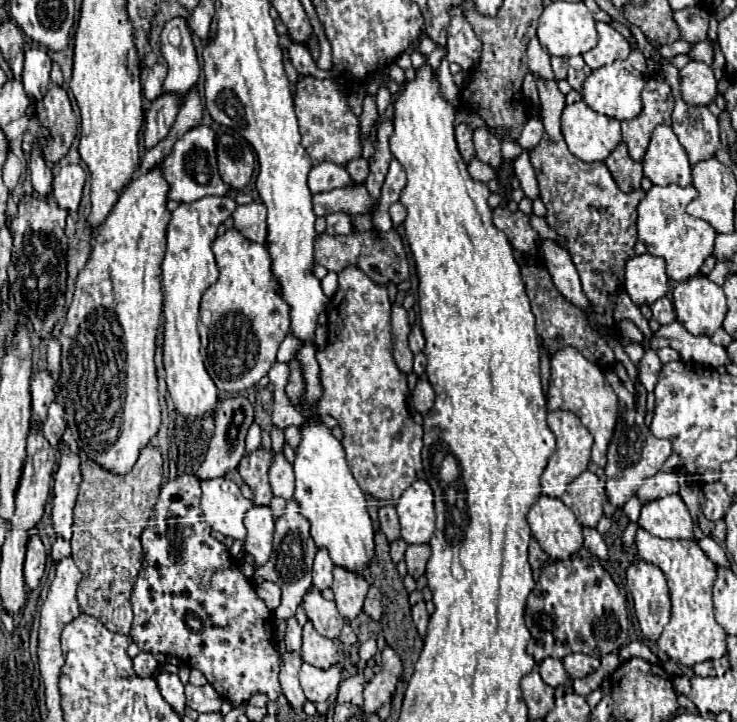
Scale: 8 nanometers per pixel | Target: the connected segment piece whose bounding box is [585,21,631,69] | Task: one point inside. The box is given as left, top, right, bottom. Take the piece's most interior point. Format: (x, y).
(612, 45)

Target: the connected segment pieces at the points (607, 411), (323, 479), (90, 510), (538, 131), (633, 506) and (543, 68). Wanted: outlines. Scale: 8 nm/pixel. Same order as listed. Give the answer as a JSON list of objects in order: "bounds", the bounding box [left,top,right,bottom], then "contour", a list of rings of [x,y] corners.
[{"bounds":[547,345,617,467],"contour":[[[567,345],[553,353],[551,357],[551,379],[549,379],[549,391],[547,391],[547,411],[565,409],[575,413],[581,423],[589,429],[589,433],[595,439],[593,445],[593,457],[591,461],[599,467],[605,467],[607,463],[607,445],[613,435],[613,427],[617,421],[617,395],[613,393],[611,385],[605,381],[603,371],[587,361],[575,347]]]},{"bounds":[293,423,375,575],"contour":[[[307,423],[301,427],[301,433],[303,433],[303,439],[295,451],[295,465],[293,465],[295,467],[295,497],[293,499],[299,503],[299,509],[301,509],[299,513],[311,523],[311,537],[317,549],[327,549],[331,555],[331,561],[337,567],[343,567],[351,573],[361,575],[365,567],[369,567],[373,553],[375,553],[375,531],[371,525],[371,517],[367,513],[367,499],[347,467],[345,451],[341,443],[331,435],[331,431],[321,423]]]},{"bounds":[71,447,163,635],"contour":[[[145,447],[131,473],[125,477],[113,477],[105,473],[93,461],[81,463],[83,481],[79,485],[79,497],[75,503],[75,521],[71,537],[71,557],[83,571],[83,579],[77,589],[79,605],[91,617],[97,617],[109,631],[129,635],[133,611],[129,605],[133,581],[141,569],[141,533],[151,517],[151,507],[157,503],[161,489],[163,459],[155,447]]]},{"bounds":[517,119,543,151],"contour":[[[529,119],[529,121],[525,123],[525,127],[523,127],[517,143],[519,143],[523,149],[531,151],[531,149],[541,141],[541,137],[543,137],[543,125],[541,125],[541,121],[539,121],[539,119]]]},{"bounds":[623,495,641,521],"contour":[[[633,495],[627,503],[625,503],[625,507],[623,507],[623,511],[625,511],[625,515],[631,519],[631,521],[637,521],[639,519],[639,511],[641,511],[641,501],[637,499],[637,495]]]},{"bounds":[529,37,553,79],"contour":[[[537,37],[531,39],[529,43],[529,69],[537,75],[541,75],[543,79],[553,79],[553,71],[551,71],[551,63],[549,63],[549,53],[541,51],[541,45],[537,41]]]}]

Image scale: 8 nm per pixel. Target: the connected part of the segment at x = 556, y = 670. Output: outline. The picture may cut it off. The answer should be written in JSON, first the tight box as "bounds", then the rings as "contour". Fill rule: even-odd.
{"bounds":[539,657,569,687],"contour":[[[547,657],[539,663],[539,673],[543,677],[543,681],[551,687],[559,687],[559,685],[565,685],[569,675],[561,663],[561,659],[553,659],[553,657]]]}

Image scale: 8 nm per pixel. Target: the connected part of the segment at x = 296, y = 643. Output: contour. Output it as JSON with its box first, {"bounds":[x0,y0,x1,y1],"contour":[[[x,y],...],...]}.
{"bounds":[285,617,301,653],"contour":[[[295,617],[287,619],[285,645],[287,645],[287,651],[289,651],[289,653],[299,653],[299,651],[301,651],[301,627],[297,625]]]}

